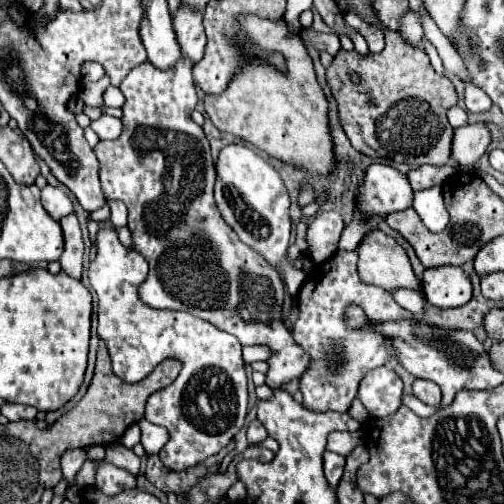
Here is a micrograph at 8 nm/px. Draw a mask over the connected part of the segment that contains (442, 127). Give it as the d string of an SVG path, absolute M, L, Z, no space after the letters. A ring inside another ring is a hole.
M385 29L385 49L381 55L359 55L357 51L339 51L327 69L327 85L337 101L339 109L339 121L343 125L345 135L349 137L351 145L369 155L373 159L373 151L381 159L391 159L395 163L409 163L413 167L419 165L445 165L451 157L451 141L453 141L453 127L447 121L447 109L457 103L457 93L453 83L445 77L433 71L427 55L417 49L415 45L409 45L399 31ZM351 73L359 75L359 81L355 83L351 79Z

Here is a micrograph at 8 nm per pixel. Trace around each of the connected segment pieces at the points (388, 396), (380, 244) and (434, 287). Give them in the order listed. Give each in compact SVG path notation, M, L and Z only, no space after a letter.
M391 367L371 369L359 383L359 399L369 411L369 417L383 419L401 407L403 383Z
M375 229L357 247L357 271L361 281L381 285L393 293L395 289L419 289L419 281L411 269L405 249L389 235Z
M433 267L425 269L421 279L421 291L425 299L441 309L461 307L471 295L473 287L463 267Z

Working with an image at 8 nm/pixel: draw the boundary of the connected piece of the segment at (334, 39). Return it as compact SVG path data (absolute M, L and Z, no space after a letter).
M303 31L301 39L305 43L311 43L313 47L317 47L319 51L327 51L329 55L335 55L341 45L339 45L339 37L335 33L315 33L315 31Z

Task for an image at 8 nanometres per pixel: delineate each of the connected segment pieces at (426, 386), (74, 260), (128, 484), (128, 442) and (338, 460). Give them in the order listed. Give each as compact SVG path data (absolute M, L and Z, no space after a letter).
M415 379L413 395L417 399L421 399L423 403L427 403L427 405L435 405L437 407L441 403L441 389L439 389L439 385L435 385L435 383L427 381L427 379Z
M75 213L65 215L59 221L61 229L63 229L63 237L65 237L65 251L59 259L61 269L71 275L73 279L81 279L83 272L83 239L81 239L81 229L79 229L79 221L75 217Z
M103 461L97 463L97 489L101 489L105 495L117 495L125 489L135 487L136 476L129 471Z
M138 424L131 425L121 437L121 443L127 448L132 448L137 443L140 443L141 431Z
M325 451L325 477L329 481L329 485L335 489L341 475L343 475L343 467L345 467L345 457L337 455L337 453L331 453L331 451Z

